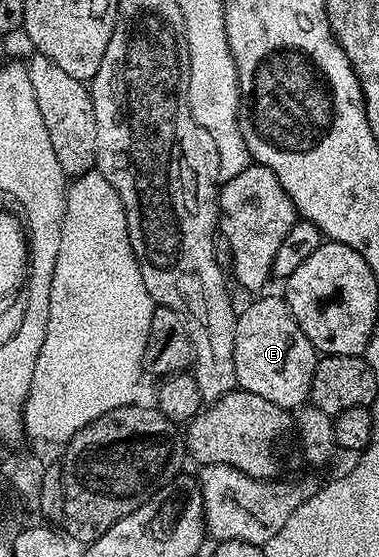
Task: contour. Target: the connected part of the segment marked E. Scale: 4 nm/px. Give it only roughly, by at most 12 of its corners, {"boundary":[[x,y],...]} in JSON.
{"boundary":[[280,296],[240,310],[240,388],[296,411],[317,349]]}

